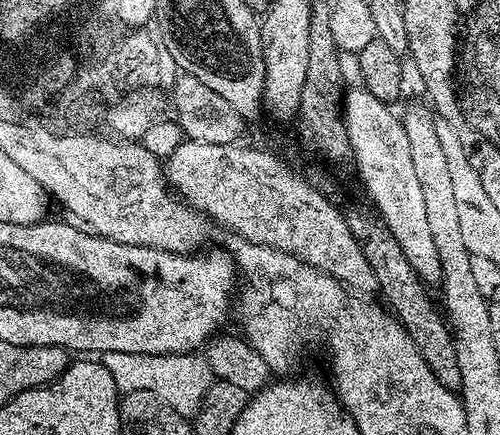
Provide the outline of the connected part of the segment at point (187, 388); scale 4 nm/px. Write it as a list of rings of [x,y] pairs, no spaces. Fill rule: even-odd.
[[[106,353],[103,363],[107,371],[111,371],[111,379],[115,379],[118,394],[131,391],[151,391],[151,395],[159,395],[167,407],[179,411],[186,419],[191,419],[199,411],[207,391],[214,383],[211,367],[204,356],[192,353],[168,353],[167,355],[143,355],[142,353]]]

